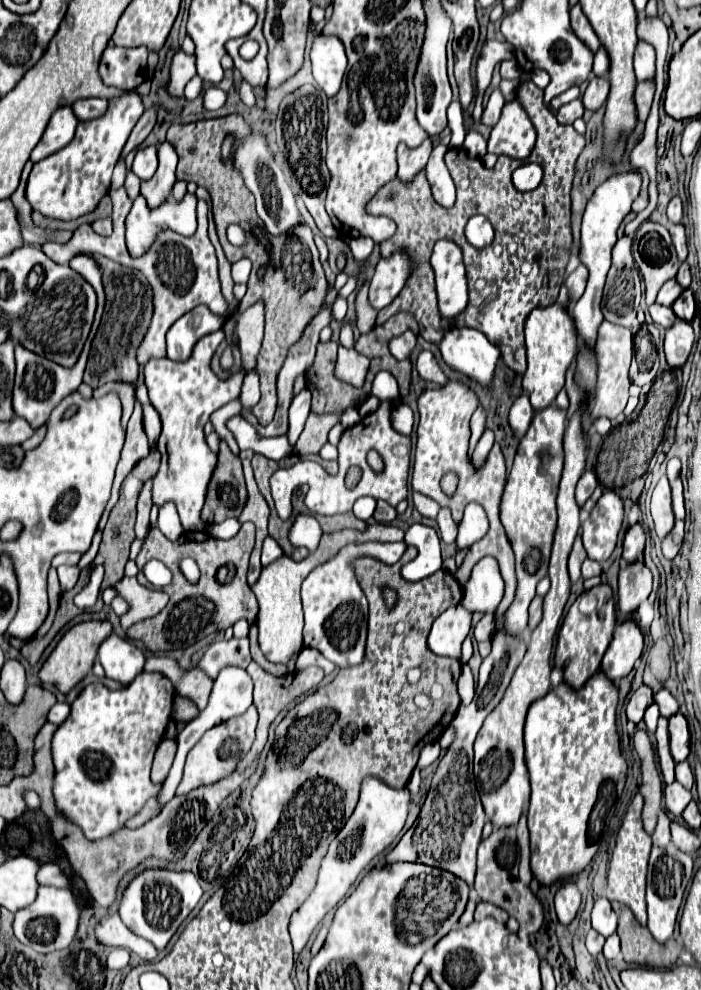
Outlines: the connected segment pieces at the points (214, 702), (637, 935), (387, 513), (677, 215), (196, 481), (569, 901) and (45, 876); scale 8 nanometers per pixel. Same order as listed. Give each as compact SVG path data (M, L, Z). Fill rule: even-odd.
M226 665L224 669L220 669L216 681L214 681L214 687L212 687L212 693L210 693L210 701L206 705L206 711L202 711L202 715L198 715L196 719L192 719L186 729L182 731L182 735L178 735L178 753L176 753L176 759L174 759L174 765L164 781L164 787L158 795L158 801L164 805L168 803L174 793L176 793L176 787L180 783L180 777L182 777L182 769L184 769L184 759L186 759L186 753L190 751L190 743L196 743L208 729L232 719L232 717L238 717L242 715L248 707L252 705L252 679L248 677L248 671L246 669L240 669L240 667L234 667L234 665Z
M620 903L612 905L618 913L618 935L622 939L622 955L626 963L636 965L648 965L666 969L672 967L680 955L680 945L676 941L668 941L666 945L660 945L646 927L642 927L634 913Z
M378 501L378 507L376 507L376 511L374 511L374 519L378 521L378 523L390 523L390 521L394 521L396 519L396 509L392 507L392 505L388 505L388 503L384 503L384 501Z
M672 197L670 205L668 205L668 219L672 223L680 223L682 221L682 201L680 201L680 197Z
M221 328L216 333L202 337L188 361L172 361L168 357L162 357L150 359L150 363L144 365L144 379L150 401L162 417L162 435L158 439L162 465L154 477L154 503L162 505L166 501L174 501L178 507L180 523L186 531L206 529L200 513L208 493L208 481L212 479L212 471L216 469L216 457L206 443L204 425L216 409L240 397L245 376L244 371L239 371L231 373L227 379L218 379L212 373L210 359L222 341L224 331Z
M564 883L556 893L554 905L556 905L558 921L562 925L570 925L572 919L576 917L578 909L580 909L580 891L576 889L576 885L574 883Z
M56 863L40 865L38 883L40 885L52 885L52 887L70 887L70 879L64 875L60 865L56 865Z

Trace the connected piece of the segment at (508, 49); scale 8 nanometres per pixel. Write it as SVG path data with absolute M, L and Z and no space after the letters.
M486 41L484 43L478 65L476 65L476 91L478 91L476 105L482 105L482 95L490 83L494 65L502 63L504 59L512 59L512 57L514 57L514 49L506 41L504 43L500 43L500 41Z

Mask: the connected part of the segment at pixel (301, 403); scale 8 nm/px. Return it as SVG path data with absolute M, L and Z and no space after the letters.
M302 389L290 407L290 431L288 431L288 439L292 445L296 445L298 437L300 437L300 429L304 429L304 421L308 419L310 413L310 405L312 405L312 393L308 393L308 389Z

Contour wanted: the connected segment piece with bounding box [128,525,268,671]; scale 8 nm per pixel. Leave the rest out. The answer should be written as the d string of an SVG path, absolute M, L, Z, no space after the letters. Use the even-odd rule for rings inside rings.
M242 525L240 533L228 541L216 539L210 533L182 533L176 541L170 541L157 527L151 528L140 555L136 557L136 563L140 567L138 581L142 585L150 587L148 579L142 573L144 565L150 559L158 559L158 561L166 563L174 573L172 585L164 587L164 591L170 595L170 601L156 617L150 617L150 619L144 619L144 621L132 625L128 629L128 637L142 641L150 651L186 649L186 647L194 645L196 641L210 637L212 633L224 631L240 619L246 619L250 623L250 635L252 635L252 659L258 665L262 665L262 669L266 671L268 661L258 647L258 625L256 625L258 603L256 603L256 597L254 597L254 593L246 581L248 559L250 559L250 553L254 549L254 535L256 535L254 525ZM184 557L192 557L198 563L198 567L200 567L198 583L190 583L182 575L180 561Z

